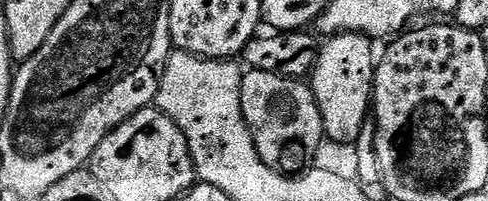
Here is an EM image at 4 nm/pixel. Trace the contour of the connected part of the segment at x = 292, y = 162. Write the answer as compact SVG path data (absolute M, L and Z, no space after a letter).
M247 69L242 76L242 111L260 160L278 174L301 175L324 143L320 108L305 81Z

